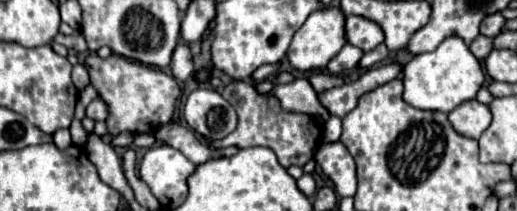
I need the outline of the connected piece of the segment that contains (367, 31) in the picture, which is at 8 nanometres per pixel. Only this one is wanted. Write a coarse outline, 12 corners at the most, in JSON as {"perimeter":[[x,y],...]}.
{"perimeter":[[346,16],[346,38],[364,52],[384,42],[380,26]]}

